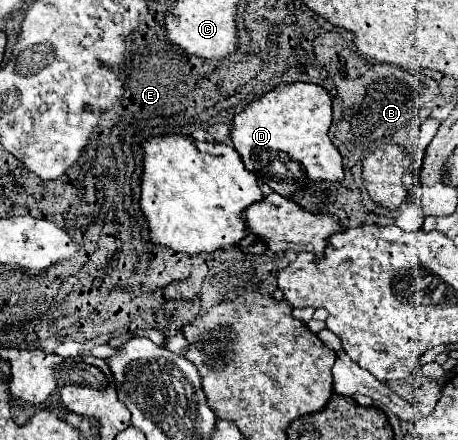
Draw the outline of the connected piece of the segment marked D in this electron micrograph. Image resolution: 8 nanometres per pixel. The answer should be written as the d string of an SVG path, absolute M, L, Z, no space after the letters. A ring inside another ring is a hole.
M286 83L278 85L268 93L262 93L254 101L250 101L240 113L232 119L234 129L230 131L230 139L234 143L234 149L240 153L244 165L258 177L258 181L264 181L272 191L290 197L294 191L300 189L300 181L342 181L342 157L338 149L332 145L328 137L328 129L332 123L332 99L328 91L324 91L320 85L312 83Z

